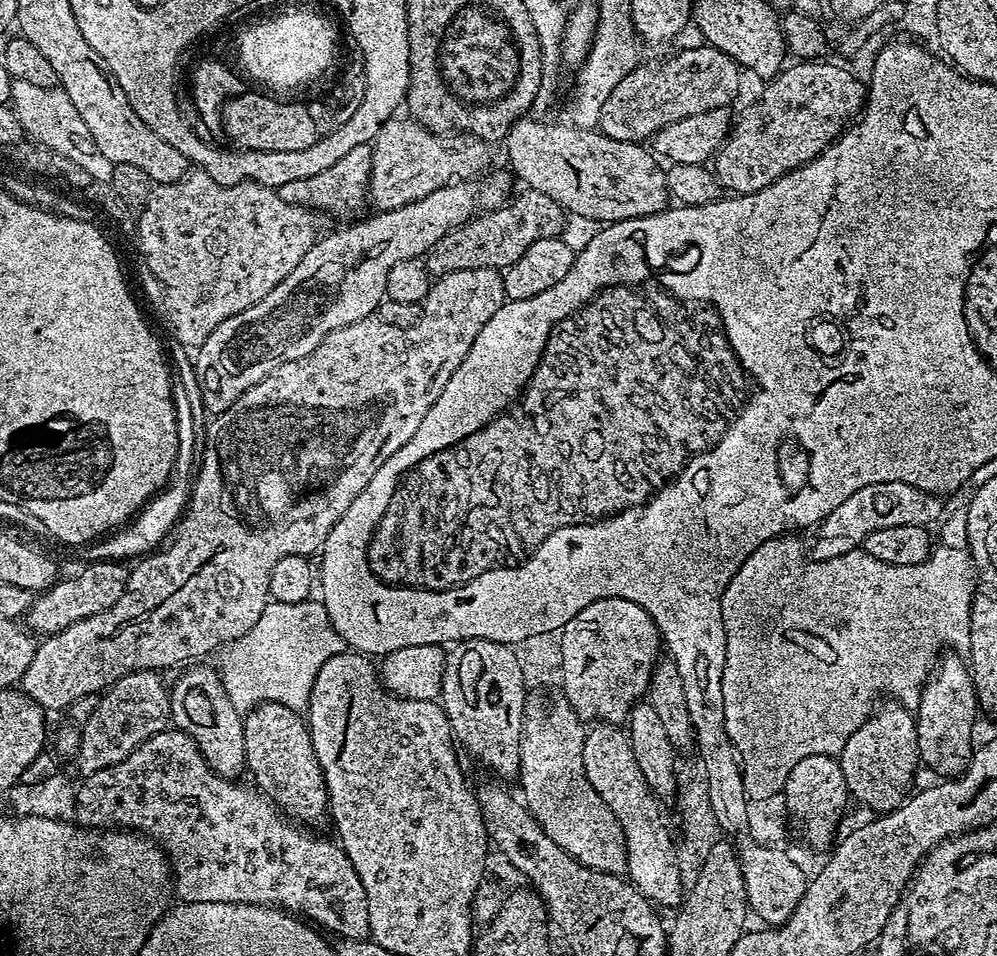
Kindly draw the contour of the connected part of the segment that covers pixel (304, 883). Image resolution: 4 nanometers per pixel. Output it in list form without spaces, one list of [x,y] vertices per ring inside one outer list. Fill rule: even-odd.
[[[165,730],[157,732],[146,742],[138,745],[130,755],[110,766],[106,770],[98,770],[94,775],[87,777],[83,781],[84,785],[79,785],[76,793],[76,807],[74,809],[74,820],[79,827],[85,830],[139,830],[145,837],[151,838],[162,849],[169,865],[171,875],[175,878],[176,888],[180,891],[180,900],[185,904],[255,904],[257,906],[276,906],[281,904],[284,908],[289,908],[292,912],[301,912],[304,916],[309,916],[313,920],[313,925],[321,924],[328,932],[333,932],[333,937],[342,939],[369,939],[368,930],[368,899],[366,890],[350,862],[350,858],[344,853],[344,849],[339,843],[322,840],[316,836],[311,836],[311,831],[289,822],[281,816],[275,808],[258,790],[238,788],[238,784],[229,780],[223,780],[216,776],[206,766],[200,751],[196,749],[196,744],[185,732],[179,730]]]

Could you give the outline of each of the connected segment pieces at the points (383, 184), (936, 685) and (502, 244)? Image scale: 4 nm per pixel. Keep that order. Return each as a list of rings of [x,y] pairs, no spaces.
[[[393,118],[386,121],[370,145],[372,150],[372,177],[368,180],[367,199],[370,204],[373,204],[373,209],[389,212],[398,206],[406,206],[446,184],[479,177],[487,169],[484,167],[488,164],[488,148],[482,144],[484,142],[481,139],[465,139],[460,134],[437,134],[429,131],[428,128],[421,127],[411,118],[400,119]]]
[[[959,655],[946,656],[933,667],[924,683],[920,691],[920,706],[915,709],[914,719],[920,751],[919,763],[944,776],[940,778],[956,778],[967,769],[972,759],[972,727],[976,724],[976,716],[978,717],[978,705],[969,665],[960,664],[956,657]]]
[[[524,190],[518,196],[491,212],[481,212],[473,216],[466,223],[450,229],[446,235],[438,238],[438,242],[434,242],[434,246],[430,246],[430,250],[422,257],[429,277],[439,278],[458,270],[479,268],[506,270],[511,264],[518,262],[518,258],[522,258],[522,254],[526,254],[526,250],[534,246],[534,242],[561,235],[566,212],[558,201],[535,190]]]

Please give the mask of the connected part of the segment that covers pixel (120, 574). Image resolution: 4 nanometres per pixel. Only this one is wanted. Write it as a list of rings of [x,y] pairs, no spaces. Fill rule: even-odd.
[[[92,562],[87,566],[89,568],[82,569],[77,576],[72,576],[69,580],[61,579],[33,599],[32,607],[26,613],[26,621],[29,624],[27,627],[37,637],[52,636],[55,632],[66,630],[74,622],[102,614],[110,610],[114,602],[118,602],[128,585],[129,569],[123,568],[124,564],[120,562]]]

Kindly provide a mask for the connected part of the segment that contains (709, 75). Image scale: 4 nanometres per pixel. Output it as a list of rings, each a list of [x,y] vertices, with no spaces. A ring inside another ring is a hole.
[[[703,47],[688,48],[657,68],[633,68],[602,106],[599,131],[615,140],[644,142],[668,123],[731,105],[740,88],[741,69],[719,48]]]

